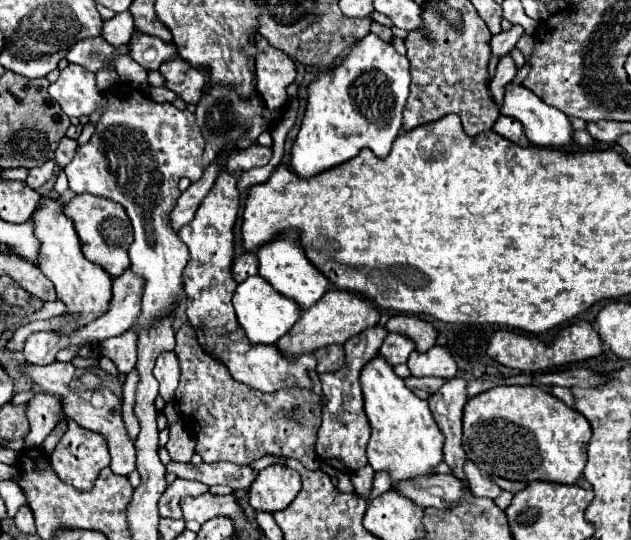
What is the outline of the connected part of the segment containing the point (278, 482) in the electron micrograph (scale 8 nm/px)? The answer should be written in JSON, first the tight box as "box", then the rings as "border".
{"box":[248,465,302,513],"border":[[[270,465],[258,473],[258,479],[248,491],[248,497],[256,511],[274,513],[286,509],[300,489],[302,483],[298,471],[284,465]]]}

